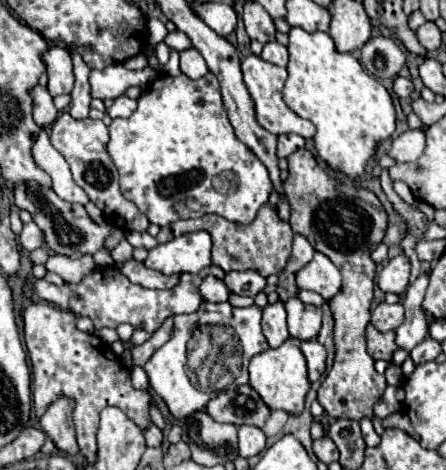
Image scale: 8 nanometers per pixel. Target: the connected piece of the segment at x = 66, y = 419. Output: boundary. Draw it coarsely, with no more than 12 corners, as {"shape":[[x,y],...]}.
{"shape":[[58,396],[40,428],[58,450],[78,452],[72,424],[74,398]]}

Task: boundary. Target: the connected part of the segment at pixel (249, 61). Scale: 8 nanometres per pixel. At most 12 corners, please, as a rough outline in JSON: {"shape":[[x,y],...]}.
{"shape":[[242,60],[256,120],[268,132],[314,136],[314,124],[282,100],[286,68]]}

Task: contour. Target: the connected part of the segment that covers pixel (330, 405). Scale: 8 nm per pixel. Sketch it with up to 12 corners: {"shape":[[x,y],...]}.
{"shape":[[300,148],[284,182],[292,232],[342,272],[328,302],[332,418],[374,416],[386,380],[364,330],[388,218]]}

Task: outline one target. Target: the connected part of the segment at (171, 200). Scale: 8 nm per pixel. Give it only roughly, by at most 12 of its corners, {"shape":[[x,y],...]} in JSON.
{"shape":[[158,76],[108,154],[152,224],[272,194],[216,76]]}

